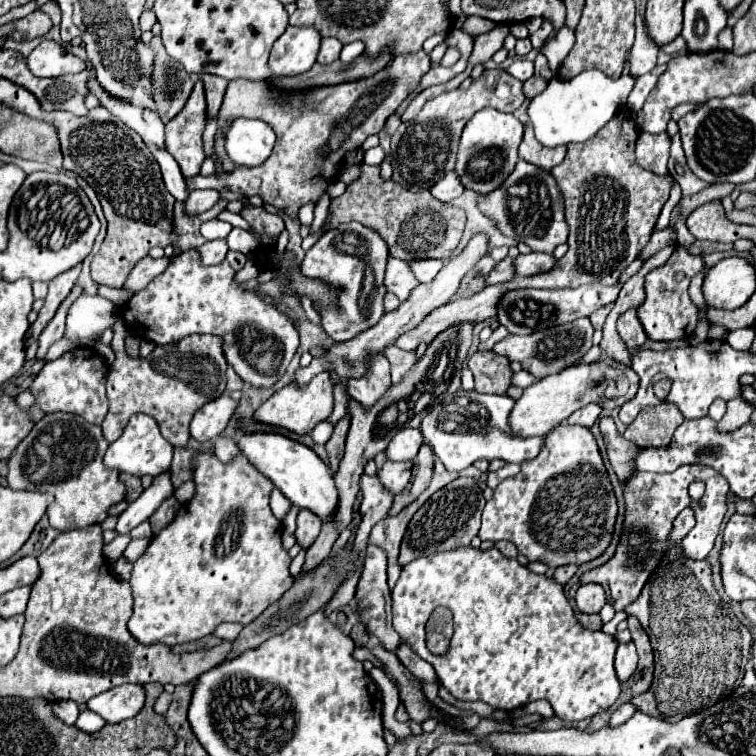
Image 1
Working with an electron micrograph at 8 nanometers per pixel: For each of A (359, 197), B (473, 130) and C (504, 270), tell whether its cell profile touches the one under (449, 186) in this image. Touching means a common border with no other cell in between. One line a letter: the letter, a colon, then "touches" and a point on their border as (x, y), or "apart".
A: touches (440, 200)
B: touches (460, 178)
C: apart

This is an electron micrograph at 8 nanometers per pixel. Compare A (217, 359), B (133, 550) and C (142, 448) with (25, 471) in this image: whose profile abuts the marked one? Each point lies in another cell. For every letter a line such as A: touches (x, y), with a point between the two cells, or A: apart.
A: touches (103, 435)
B: apart
C: touches (105, 465)

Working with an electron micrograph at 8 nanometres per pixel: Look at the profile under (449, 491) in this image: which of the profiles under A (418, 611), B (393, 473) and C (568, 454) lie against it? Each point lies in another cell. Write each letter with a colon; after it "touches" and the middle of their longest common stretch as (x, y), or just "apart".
A: touches (435, 554)
B: apart
C: touches (480, 518)

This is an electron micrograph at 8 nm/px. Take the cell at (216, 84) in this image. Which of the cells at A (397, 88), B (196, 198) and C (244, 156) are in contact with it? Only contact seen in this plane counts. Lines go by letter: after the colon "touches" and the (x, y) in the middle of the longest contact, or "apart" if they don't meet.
A: touches (222, 99)
B: apart
C: apart

